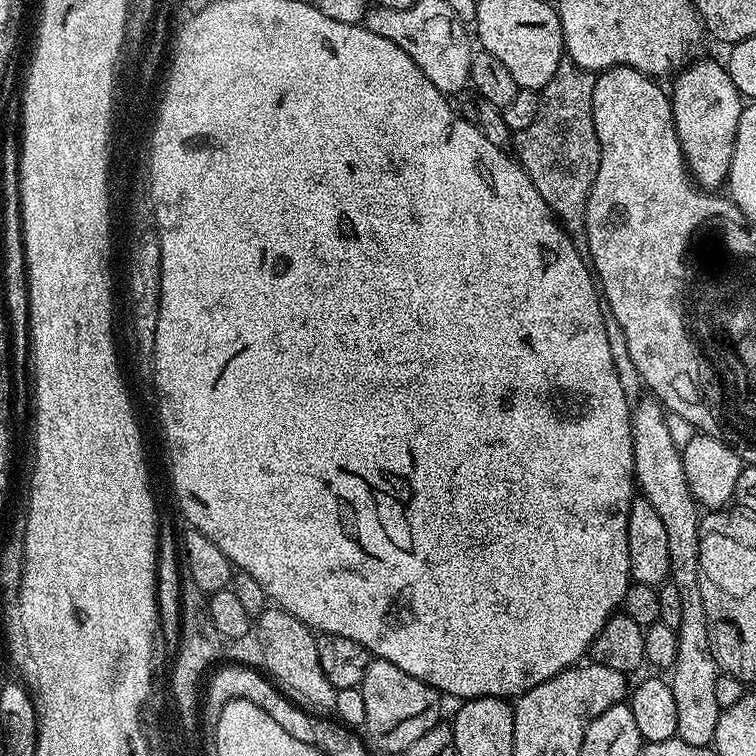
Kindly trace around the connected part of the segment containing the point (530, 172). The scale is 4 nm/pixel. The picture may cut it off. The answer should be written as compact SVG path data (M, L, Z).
M565 56L550 82L538 94L538 118L526 130L515 133L512 140L513 149L516 148L515 157L584 259L589 256L585 230L586 202L600 161L600 143L593 122L593 82L594 78L587 71Z

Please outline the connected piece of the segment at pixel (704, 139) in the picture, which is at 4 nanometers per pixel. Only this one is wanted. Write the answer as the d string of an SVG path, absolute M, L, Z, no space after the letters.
M700 60L690 68L681 71L677 75L681 76L677 78L676 85L670 88L676 133L692 179L705 190L720 190L728 179L738 122L746 104L723 63Z

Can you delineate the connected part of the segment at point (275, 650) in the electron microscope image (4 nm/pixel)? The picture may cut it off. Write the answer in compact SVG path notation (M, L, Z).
M275 606L265 607L258 617L258 632L260 628L260 652L264 655L264 664L268 667L267 675L274 684L293 704L297 704L304 712L311 716L328 716L335 713L336 687L334 687L322 674L320 665L320 645L313 629L309 628L298 618L294 618L285 608Z

